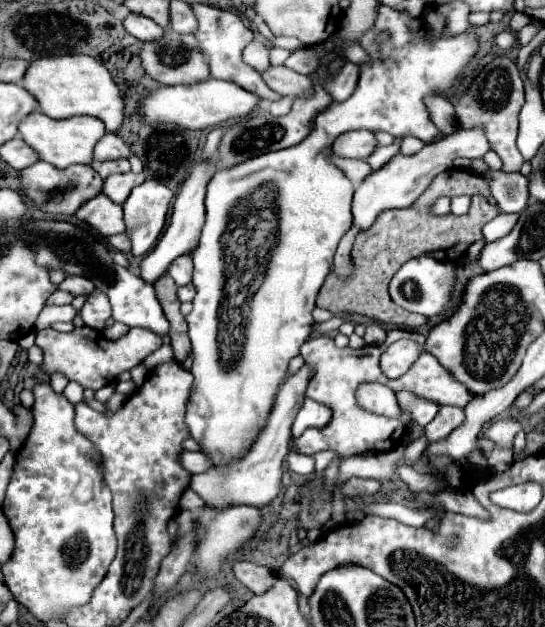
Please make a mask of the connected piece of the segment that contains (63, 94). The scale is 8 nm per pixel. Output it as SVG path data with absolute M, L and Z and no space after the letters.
M66 54L66 56L46 56L40 60L34 60L22 80L22 86L38 100L42 112L50 118L70 118L78 114L88 114L88 116L100 118L106 124L108 132L116 132L124 122L124 98L118 90L118 84L112 80L108 68L90 56Z

